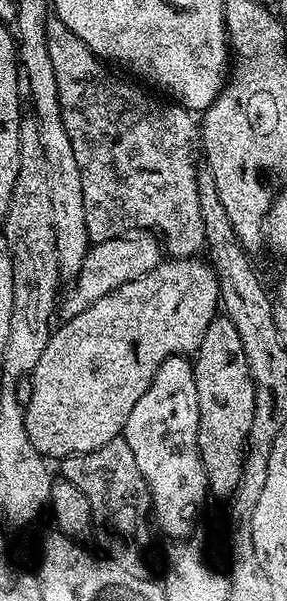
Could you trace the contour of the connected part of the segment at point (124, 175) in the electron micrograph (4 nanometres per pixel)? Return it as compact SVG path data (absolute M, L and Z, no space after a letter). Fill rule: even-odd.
M46 17L44 27L47 56L51 56L51 68L55 70L63 128L67 128L67 140L71 140L71 152L75 152L75 164L83 180L83 208L90 243L147 230L158 235L166 234L163 246L174 258L200 255L200 250L204 251L207 243L203 216L199 210L198 167L181 158L177 152L177 138L169 131L160 108L143 91L133 90L131 83L109 74L110 67L93 53L86 42L79 40L79 36L75 36L75 32L71 32L61 18Z

